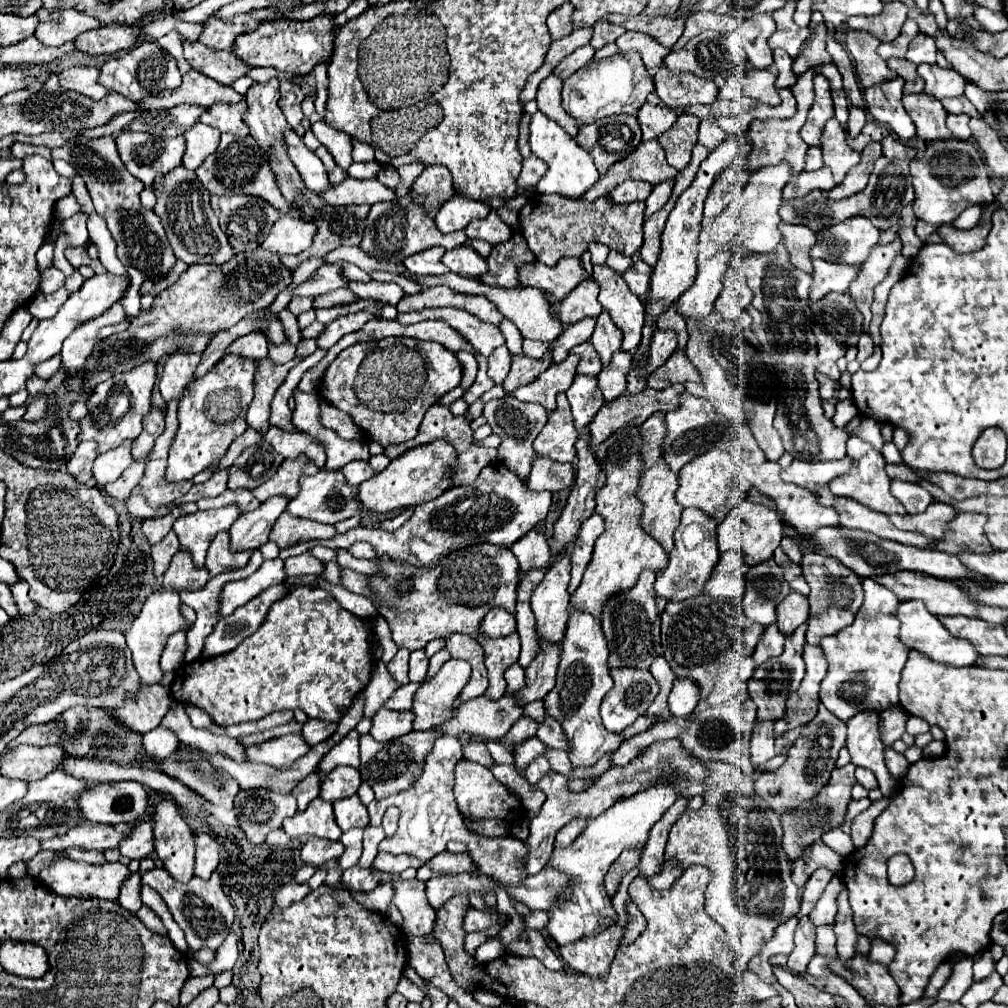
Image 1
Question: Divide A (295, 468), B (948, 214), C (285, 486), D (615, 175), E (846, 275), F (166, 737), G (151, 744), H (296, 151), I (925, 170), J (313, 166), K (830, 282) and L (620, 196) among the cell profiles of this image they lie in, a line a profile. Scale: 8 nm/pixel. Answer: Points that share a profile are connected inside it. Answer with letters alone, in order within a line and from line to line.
A C
B I
D
E K
F G
H J
L

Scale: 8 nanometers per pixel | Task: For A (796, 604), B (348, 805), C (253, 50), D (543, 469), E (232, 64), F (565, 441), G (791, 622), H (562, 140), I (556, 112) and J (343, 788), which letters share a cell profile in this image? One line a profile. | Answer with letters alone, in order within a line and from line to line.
A G
B
C
D
E
F
H
I
J

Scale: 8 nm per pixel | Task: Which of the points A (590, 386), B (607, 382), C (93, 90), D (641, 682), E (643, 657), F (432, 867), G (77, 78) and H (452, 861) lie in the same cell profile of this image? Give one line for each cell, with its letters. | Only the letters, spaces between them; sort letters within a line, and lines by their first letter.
A
B
C G
D
E
F H

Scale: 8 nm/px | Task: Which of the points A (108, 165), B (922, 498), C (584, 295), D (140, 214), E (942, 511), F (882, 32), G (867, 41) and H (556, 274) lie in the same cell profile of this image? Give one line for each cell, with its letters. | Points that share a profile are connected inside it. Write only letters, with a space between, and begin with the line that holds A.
A D
B
C
E
F
G
H

